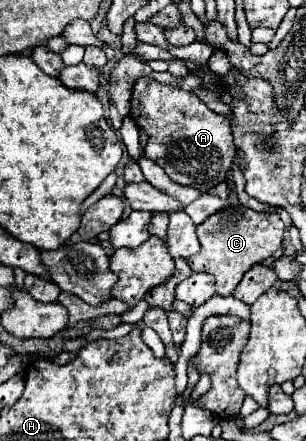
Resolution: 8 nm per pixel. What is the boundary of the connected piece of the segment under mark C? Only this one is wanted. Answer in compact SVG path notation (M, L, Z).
M231 204L217 214L211 214L197 226L197 236L201 242L199 254L189 258L189 266L193 272L207 272L215 276L215 294L231 296L231 292L241 282L243 274L253 266L267 258L271 258L283 244L285 224L279 214L255 212L243 204Z

